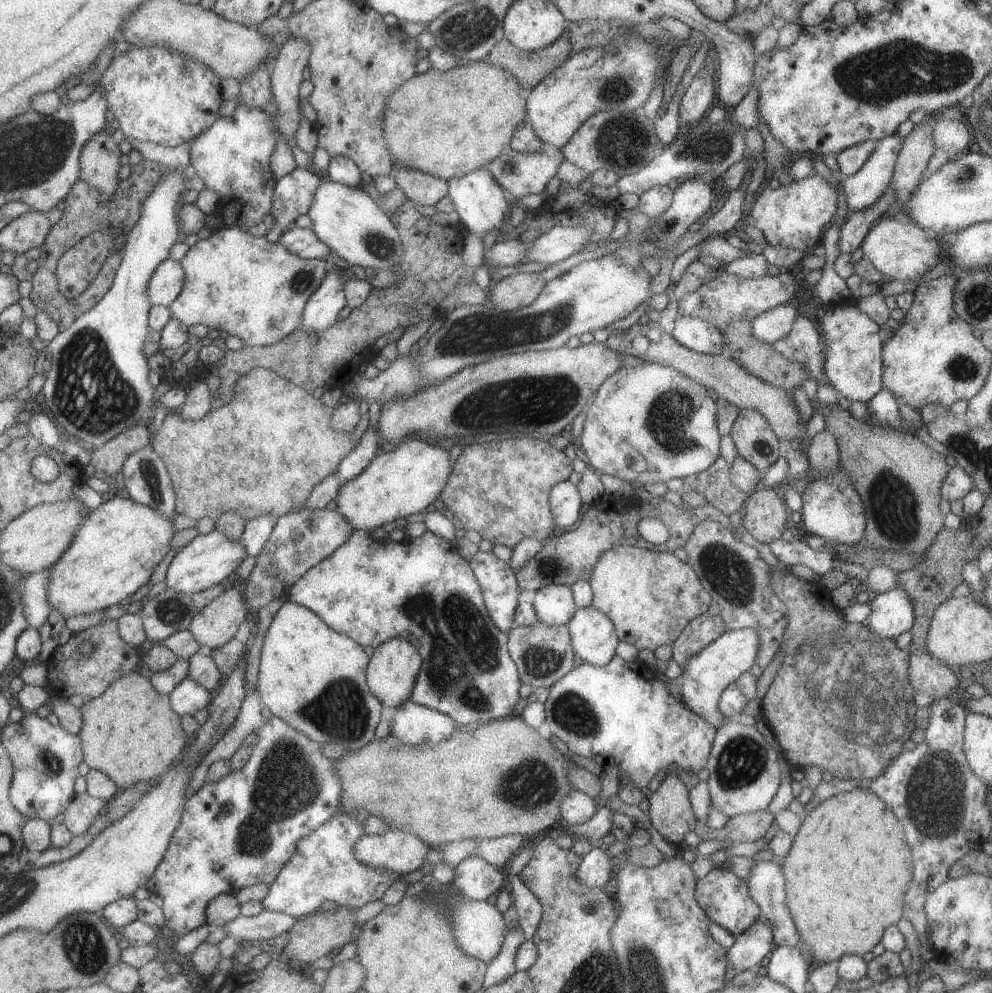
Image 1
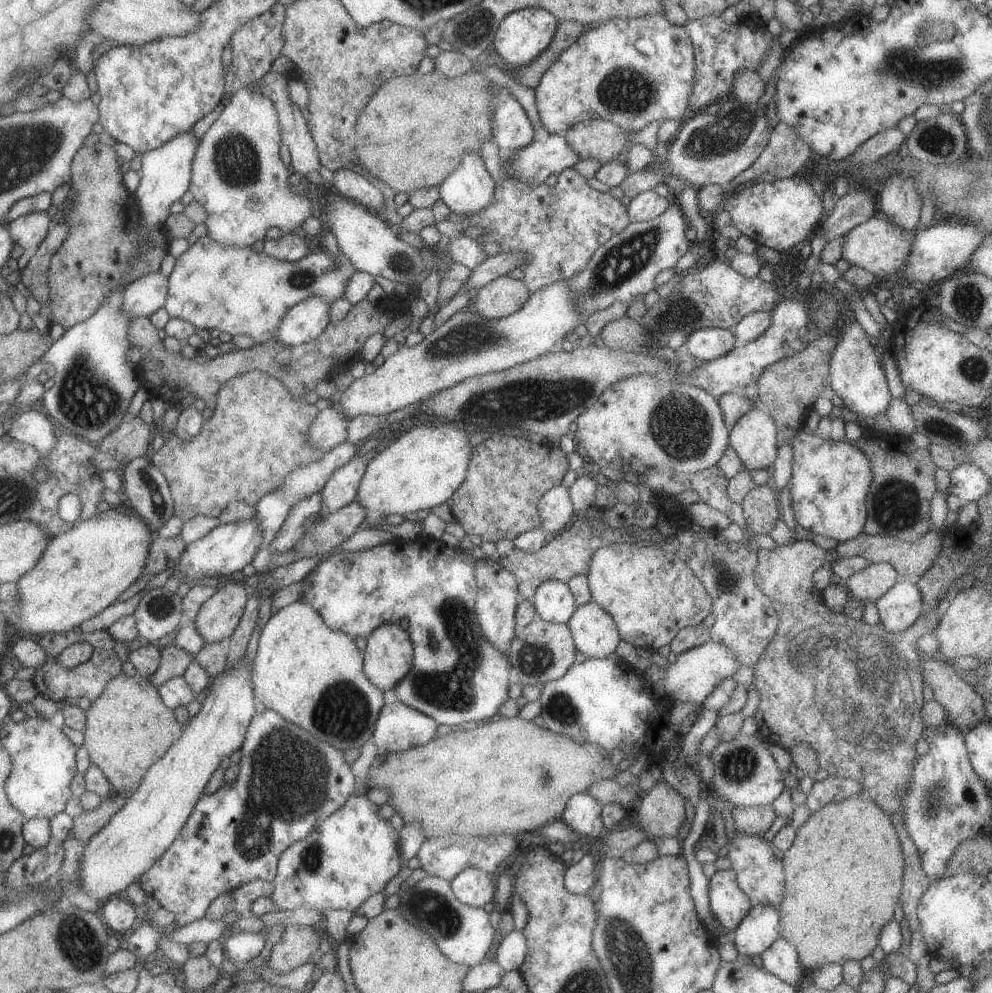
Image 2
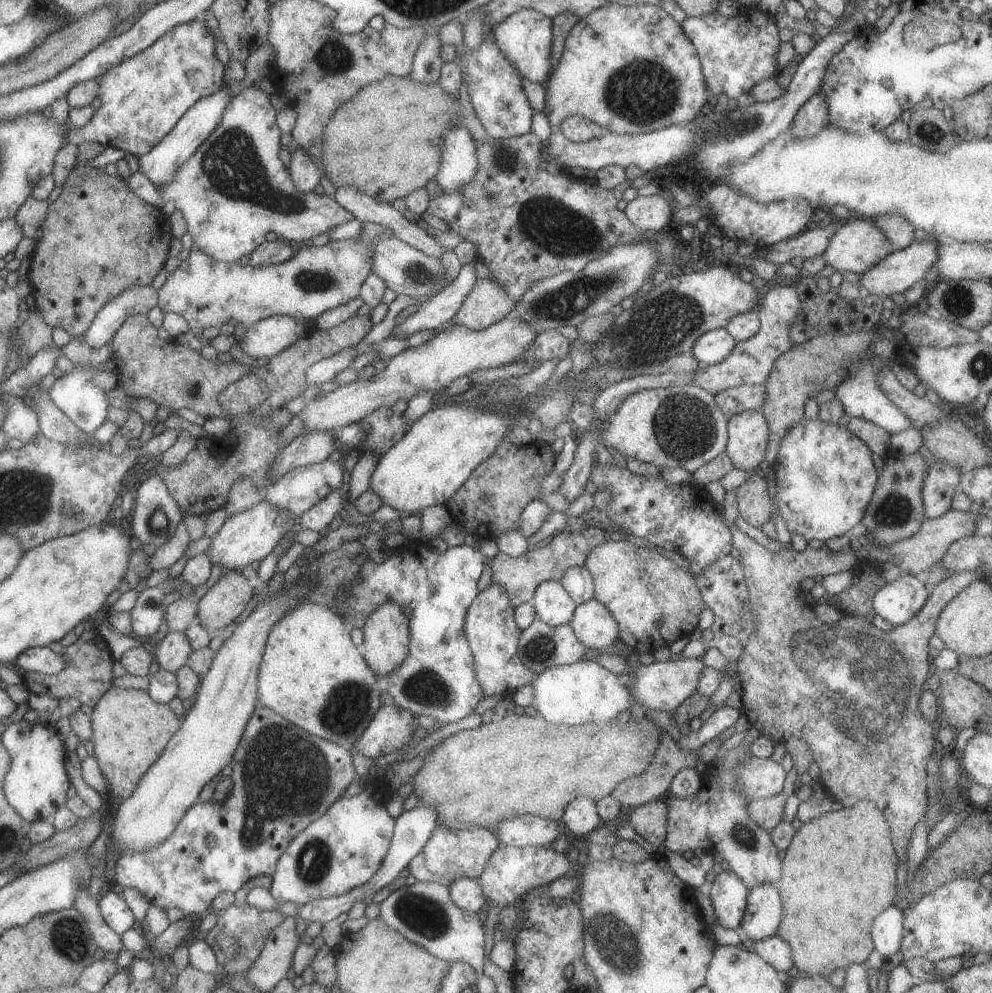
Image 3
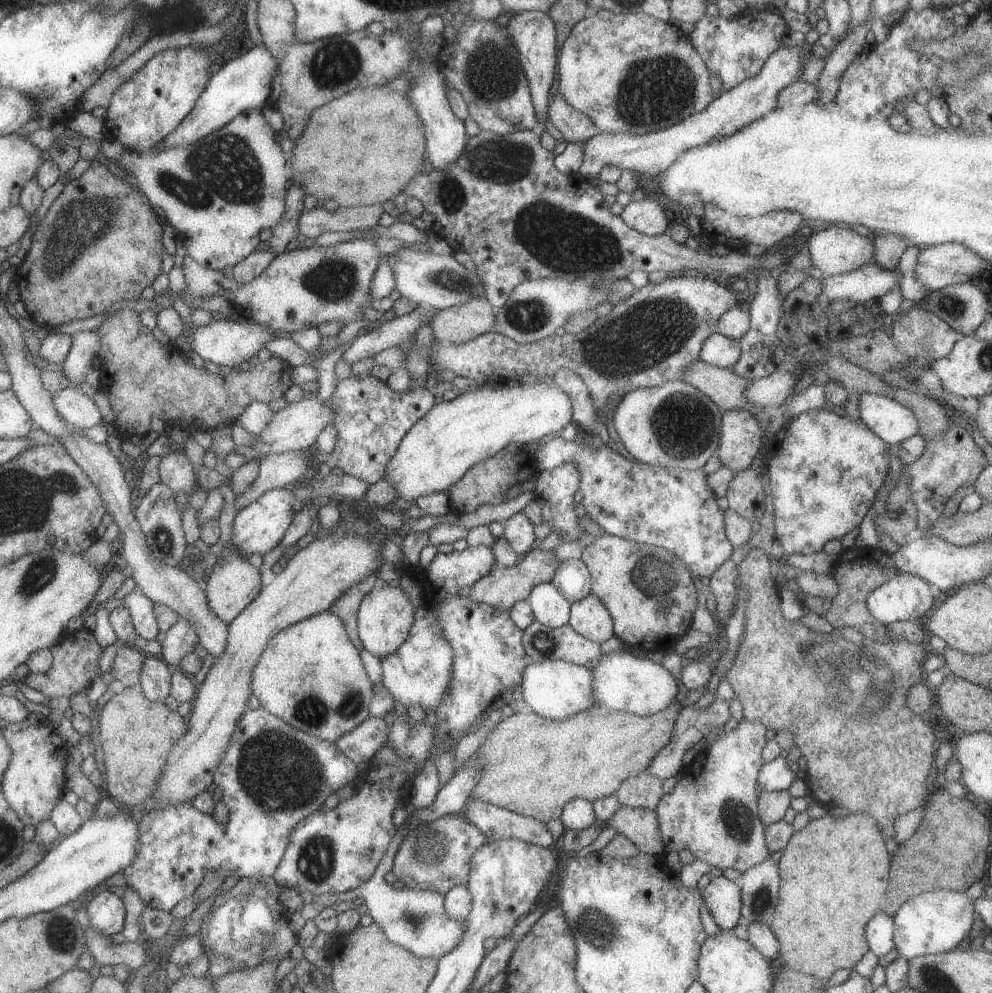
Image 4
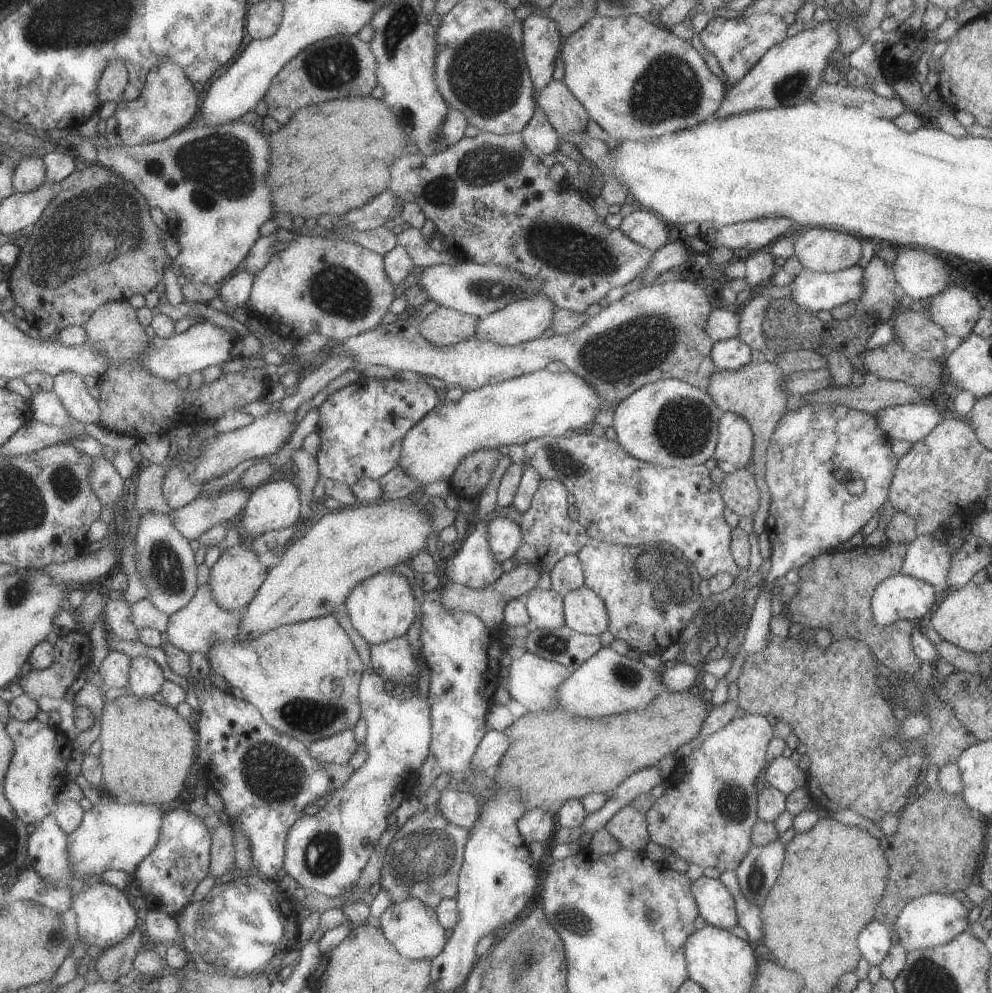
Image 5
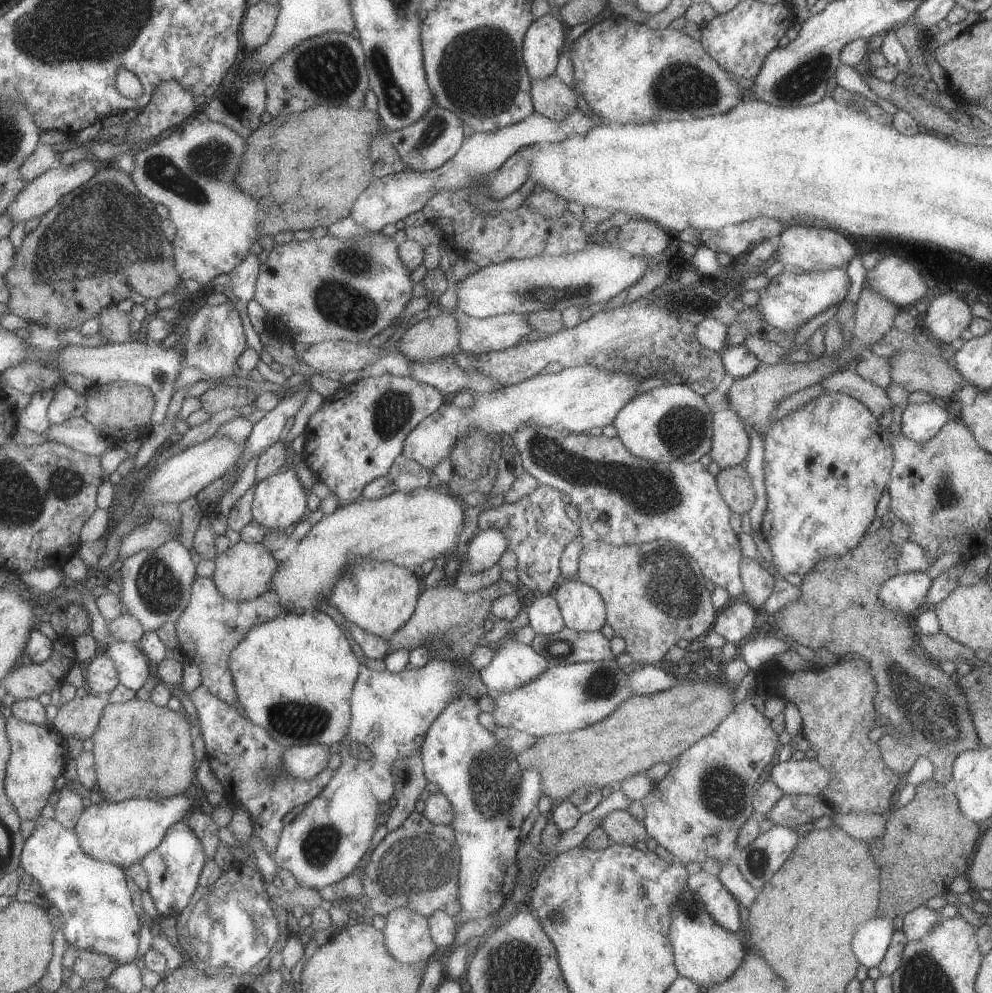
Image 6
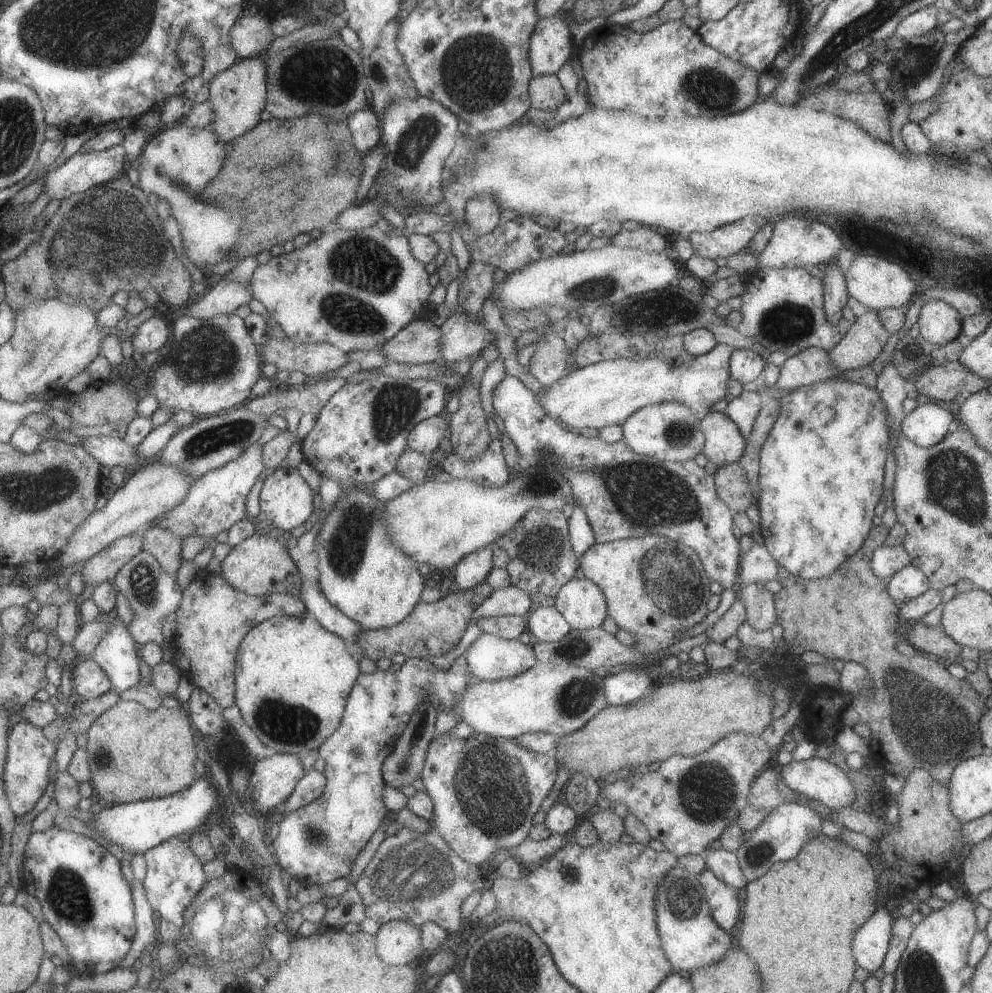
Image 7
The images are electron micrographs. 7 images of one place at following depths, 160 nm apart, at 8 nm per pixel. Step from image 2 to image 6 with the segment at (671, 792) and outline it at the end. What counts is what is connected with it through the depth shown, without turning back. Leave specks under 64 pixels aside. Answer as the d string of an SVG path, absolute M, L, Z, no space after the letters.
M627 809L610 812L603 820L604 828L611 844L633 845L649 838L641 821L633 818Z

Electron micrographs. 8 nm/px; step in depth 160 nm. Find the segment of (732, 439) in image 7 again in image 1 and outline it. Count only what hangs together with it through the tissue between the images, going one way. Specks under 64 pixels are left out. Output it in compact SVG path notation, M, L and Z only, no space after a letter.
M738 409L730 435L738 454L762 474L780 454L775 433L756 410Z

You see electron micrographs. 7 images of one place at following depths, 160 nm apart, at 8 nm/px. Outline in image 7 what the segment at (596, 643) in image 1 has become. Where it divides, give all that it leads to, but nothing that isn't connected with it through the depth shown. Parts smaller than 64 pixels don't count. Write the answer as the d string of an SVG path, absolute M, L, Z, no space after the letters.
M579 574L559 588L554 601L554 608L572 630L600 627L607 617L603 592Z

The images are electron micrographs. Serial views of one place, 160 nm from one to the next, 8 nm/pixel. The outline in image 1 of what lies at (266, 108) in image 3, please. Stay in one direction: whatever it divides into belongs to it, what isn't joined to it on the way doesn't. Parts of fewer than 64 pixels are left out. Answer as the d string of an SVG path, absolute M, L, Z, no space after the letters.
M241 103L230 117L219 117L209 128L186 141L195 177L201 178L205 188L219 195L215 214L224 218L225 227L239 227L246 232L249 225L261 221L261 216L270 212L276 178L268 164L276 132L273 117Z

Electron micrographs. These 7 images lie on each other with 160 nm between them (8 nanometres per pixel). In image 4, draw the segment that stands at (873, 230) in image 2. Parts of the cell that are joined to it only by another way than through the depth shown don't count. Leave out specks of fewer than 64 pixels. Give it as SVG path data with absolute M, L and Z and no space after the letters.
M839 224L823 226L816 232L810 232L806 243L812 262L811 266L818 268L824 277L848 273L874 260L872 235L861 236L849 226L841 226Z

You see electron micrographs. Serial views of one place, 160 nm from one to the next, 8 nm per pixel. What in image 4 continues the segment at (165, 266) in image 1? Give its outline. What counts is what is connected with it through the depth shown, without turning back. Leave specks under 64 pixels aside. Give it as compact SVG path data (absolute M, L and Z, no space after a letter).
M95 329L76 331L71 337L68 355L57 369L65 375L71 386L77 386L92 370L91 360L100 349L100 336Z

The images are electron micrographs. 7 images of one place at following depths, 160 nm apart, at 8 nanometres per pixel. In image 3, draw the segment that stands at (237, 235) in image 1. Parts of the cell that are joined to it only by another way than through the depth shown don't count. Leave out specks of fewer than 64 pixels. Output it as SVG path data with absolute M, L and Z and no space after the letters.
M363 224L357 238L331 239L325 246L301 248L286 262L269 266L215 262L197 246L192 246L187 258L167 274L163 285L156 291L156 307L164 314L181 316L197 338L206 327L226 322L239 322L244 330L271 316L314 321L324 311L343 306L359 296L363 280L371 273L371 244L387 236L390 233L383 226Z

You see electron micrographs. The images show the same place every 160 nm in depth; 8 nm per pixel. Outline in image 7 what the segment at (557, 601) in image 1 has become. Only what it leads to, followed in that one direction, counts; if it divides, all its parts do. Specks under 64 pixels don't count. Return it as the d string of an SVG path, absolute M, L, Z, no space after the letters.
M539 606L525 617L526 629L539 642L555 642L570 632L554 606Z

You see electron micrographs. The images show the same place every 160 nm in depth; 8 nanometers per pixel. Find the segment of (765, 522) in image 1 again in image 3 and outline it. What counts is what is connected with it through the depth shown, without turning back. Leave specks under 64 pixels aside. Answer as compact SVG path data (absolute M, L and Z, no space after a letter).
M753 473L735 490L739 517L752 528L760 529L761 524L770 520L772 503L765 479Z

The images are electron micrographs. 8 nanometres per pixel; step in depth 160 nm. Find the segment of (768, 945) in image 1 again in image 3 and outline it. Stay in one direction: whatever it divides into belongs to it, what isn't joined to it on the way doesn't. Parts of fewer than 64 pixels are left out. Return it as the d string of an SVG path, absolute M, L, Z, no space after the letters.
M765 882L748 889L740 927L749 940L763 940L776 935L781 916L782 902L777 885Z

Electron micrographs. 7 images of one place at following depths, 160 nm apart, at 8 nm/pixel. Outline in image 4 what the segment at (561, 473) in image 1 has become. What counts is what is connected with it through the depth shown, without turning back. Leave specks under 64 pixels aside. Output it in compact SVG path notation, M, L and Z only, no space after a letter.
M503 447L491 458L475 463L471 468L468 468L467 472L462 474L462 477L453 486L448 488L447 494L451 511L462 515L463 513L472 513L483 503L501 504L506 501L505 494L511 486L521 485L527 480L533 481L537 474L539 474L539 470L533 455L521 448L516 452L509 452L506 447Z

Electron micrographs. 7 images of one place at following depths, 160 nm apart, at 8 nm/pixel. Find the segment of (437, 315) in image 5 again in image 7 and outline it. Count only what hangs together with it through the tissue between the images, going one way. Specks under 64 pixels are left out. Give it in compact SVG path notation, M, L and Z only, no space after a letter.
M425 319L411 320L393 338L381 346L383 356L389 363L425 364L441 357L439 327Z

